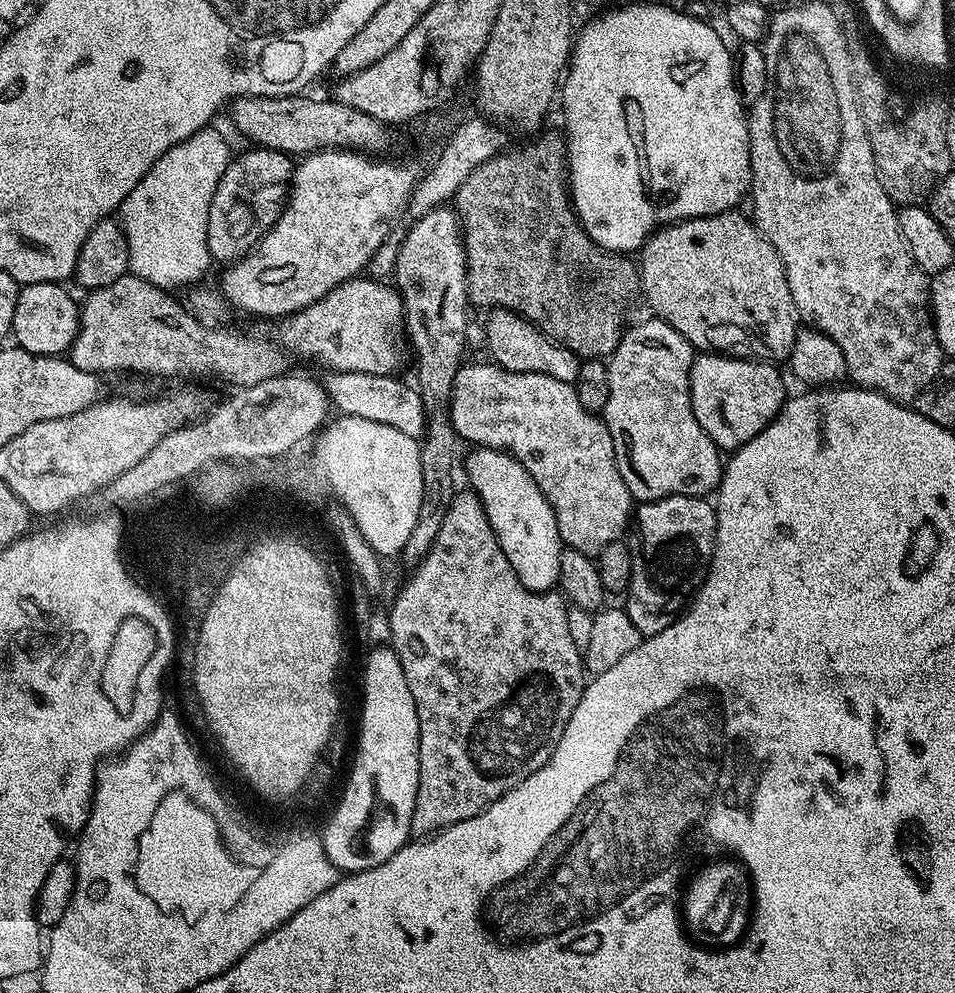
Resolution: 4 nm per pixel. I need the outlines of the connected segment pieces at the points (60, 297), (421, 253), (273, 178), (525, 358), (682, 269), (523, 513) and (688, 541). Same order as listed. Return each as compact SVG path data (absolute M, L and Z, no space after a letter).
M38 282L20 288L10 333L19 348L35 356L60 356L71 349L80 329L81 305L64 287L63 283Z
M441 206L430 210L425 216L415 217L411 221L412 229L403 233L396 259L396 270L394 273L394 287L400 293L404 303L404 322L406 329L406 340L412 343L416 351L416 376L420 379L418 383L419 394L424 401L425 431L420 442L419 464L422 466L422 503L418 510L418 519L406 538L403 550L398 553L406 571L415 571L416 567L424 561L430 546L438 536L442 528L443 519L450 508L450 502L456 493L456 482L454 480L454 456L458 437L453 428L452 391L454 390L454 378L462 367L464 356L464 331L468 328L468 259L464 253L464 233L460 226L460 217L456 215L456 209L452 206Z
M259 146L249 147L249 152L244 152L240 157L229 159L226 174L218 182L214 190L214 198L210 206L210 222L208 223L208 249L213 261L217 265L227 266L248 255L260 239L266 235L269 228L273 228L276 220L284 212L284 206L288 203L292 173L294 171L293 157L276 152L272 148Z
M492 310L487 313L488 325L484 332L488 335L488 352L493 361L508 372L525 372L526 374L544 374L556 378L558 382L575 384L581 357L575 356L570 349L557 344L535 324L518 316L514 312Z
M733 210L657 228L638 253L642 296L656 311L653 313L678 330L682 338L691 342L693 349L742 360L784 362L792 352L802 321L796 313L778 250L770 246L745 213L744 216L740 210Z
M498 448L471 449L472 453L464 460L464 472L468 475L467 487L475 492L486 510L486 518L498 538L498 546L502 546L502 554L506 554L506 562L514 566L514 574L518 574L518 582L531 592L551 593L559 585L558 558L562 551L562 541L558 534L558 522L554 518L554 510L550 502L538 490L538 482L530 478L530 474L513 456Z
M667 496L641 503L634 524L640 527L640 552L638 548L632 553L630 586L623 597L622 607L641 637L646 637L666 630L666 626L681 616L692 597L700 591L700 585L708 575L708 565L712 563L712 551L716 549L716 510L707 499L699 496Z

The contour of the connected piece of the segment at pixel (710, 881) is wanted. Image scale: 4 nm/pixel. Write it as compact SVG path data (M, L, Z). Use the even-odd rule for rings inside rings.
M712 858L689 875L682 892L682 920L693 941L716 950L735 945L747 933L754 912L750 873L736 858Z

